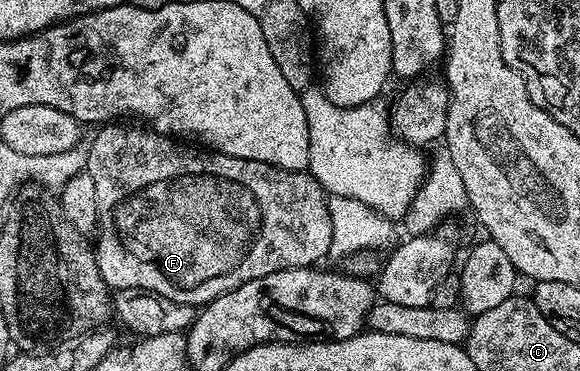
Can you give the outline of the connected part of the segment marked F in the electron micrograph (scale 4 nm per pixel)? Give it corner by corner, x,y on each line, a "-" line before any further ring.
107,123
91,145
86,146
87,165
85,172
93,175
93,184
97,187
97,211
99,212
99,228
93,248
99,270
108,289
137,289
144,293
154,293
157,297
173,299
173,303
185,303
202,307
208,301
217,299
237,287
241,283
249,283
249,279
261,279
261,275
273,275
273,271
286,269
306,269
314,266
322,257
326,258
330,251
330,240
333,239
333,225
330,222
330,211
327,206
328,194
320,187
319,180
310,172
294,173
281,167
273,167
269,163
257,163
253,159
237,159
233,155
204,151
192,147
182,140
169,137
166,133
156,133
147,127
134,129
131,123

